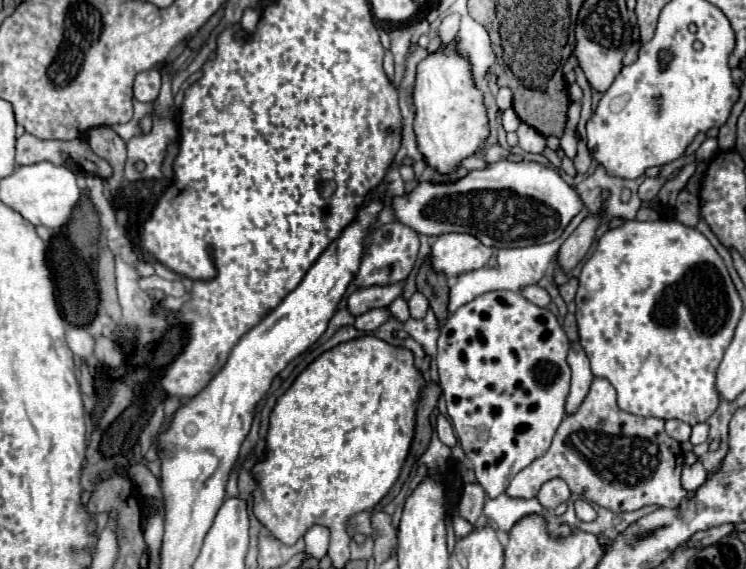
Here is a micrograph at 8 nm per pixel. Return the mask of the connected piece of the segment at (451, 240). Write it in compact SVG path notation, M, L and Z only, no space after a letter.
M441 234L431 246L433 268L445 276L457 276L469 270L483 268L493 250L469 234Z

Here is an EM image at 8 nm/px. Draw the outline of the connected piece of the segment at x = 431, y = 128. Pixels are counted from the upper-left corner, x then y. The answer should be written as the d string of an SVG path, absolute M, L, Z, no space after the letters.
M455 42L445 50L429 54L417 66L417 82L413 90L415 100L415 134L425 162L437 172L453 172L459 162L471 156L487 138L487 112L481 92L473 86L469 62L457 54Z

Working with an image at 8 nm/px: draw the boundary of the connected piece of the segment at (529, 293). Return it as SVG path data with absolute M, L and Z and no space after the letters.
M527 286L527 288L521 290L521 294L523 294L529 302L537 304L539 308L547 308L549 302L551 302L547 290L543 290L543 288L539 288L539 286Z

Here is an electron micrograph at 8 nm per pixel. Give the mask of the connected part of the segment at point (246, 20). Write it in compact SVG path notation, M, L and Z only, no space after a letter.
M247 10L245 16L243 16L243 20L241 20L241 26L243 26L243 30L245 30L247 34L253 34L255 28L257 28L257 22L259 22L257 10Z

